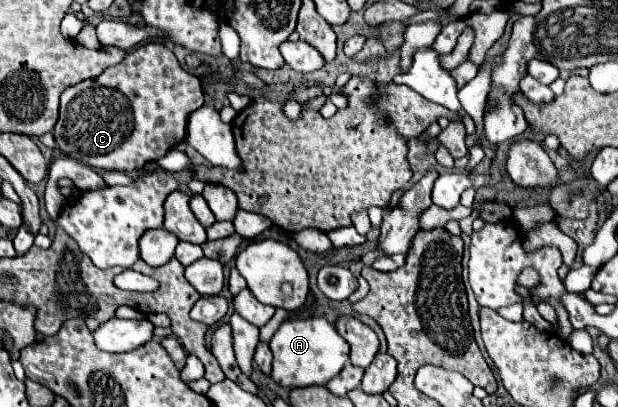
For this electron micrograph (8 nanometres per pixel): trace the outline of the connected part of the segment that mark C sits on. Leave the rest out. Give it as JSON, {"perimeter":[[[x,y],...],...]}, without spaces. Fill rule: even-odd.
{"perimeter":[[[148,42],[126,52],[124,60],[106,68],[98,78],[84,80],[60,96],[60,118],[54,128],[54,138],[62,154],[80,160],[92,168],[138,172],[146,162],[162,158],[174,144],[186,136],[188,114],[204,104],[200,80],[180,68],[172,50],[160,42]]]}

